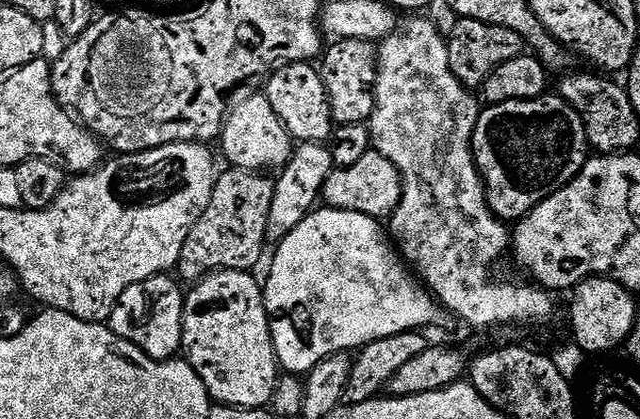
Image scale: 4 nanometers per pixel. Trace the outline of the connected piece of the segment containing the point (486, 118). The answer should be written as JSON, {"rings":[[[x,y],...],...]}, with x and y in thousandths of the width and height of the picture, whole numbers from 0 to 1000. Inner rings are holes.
{"rings":[[[872,222],[844,236],[767,246],[747,267],[741,389],[759,439],[759,477],[784,527],[814,527],[828,501],[909,411],[919,377],[916,310],[903,265]]]}

